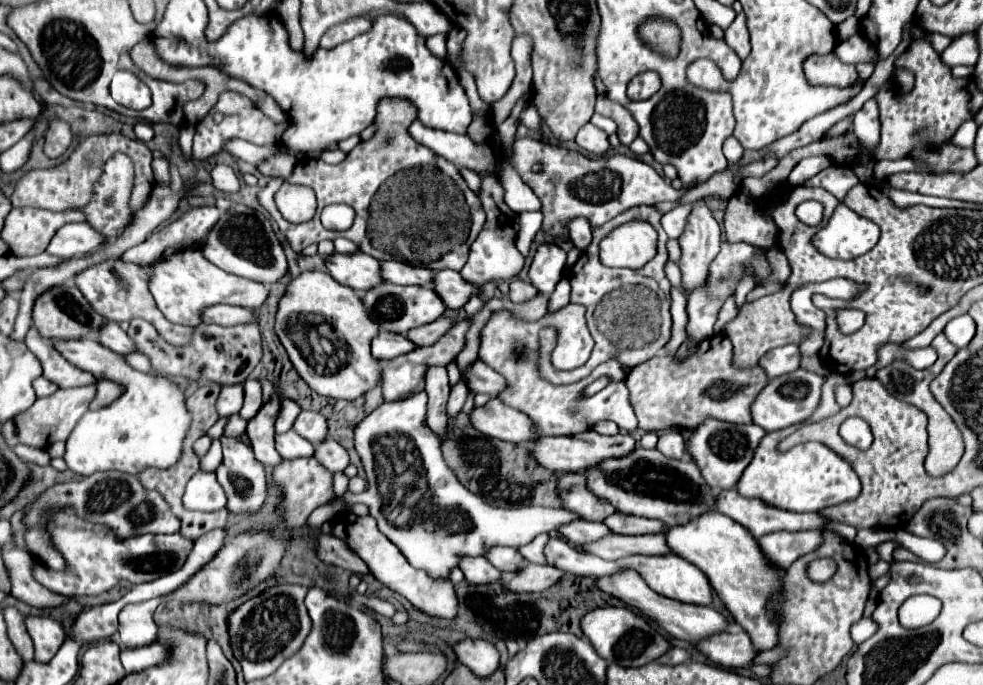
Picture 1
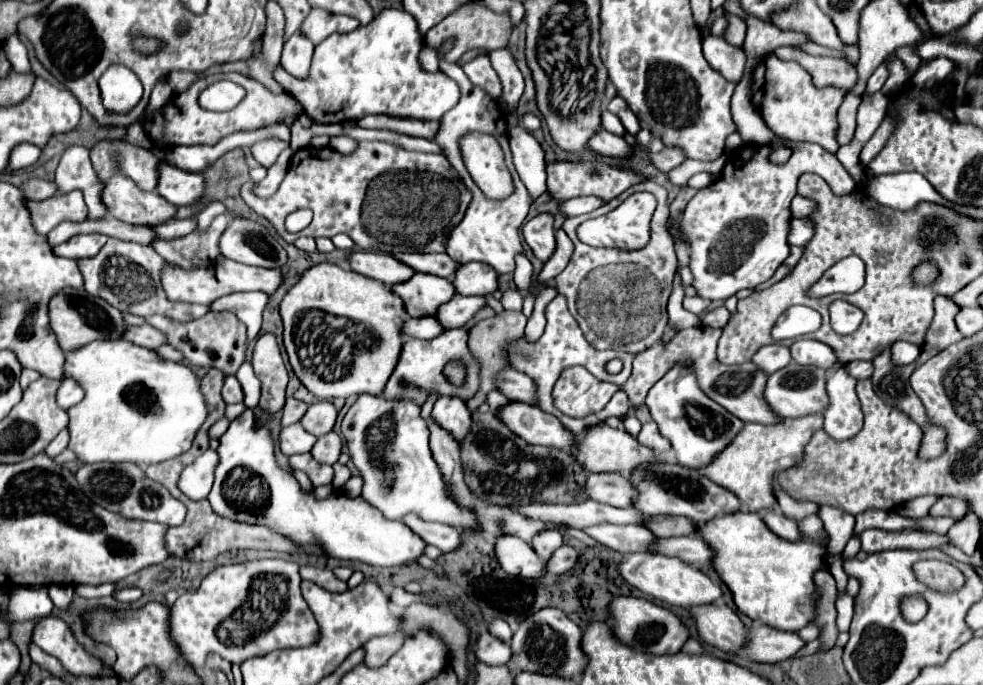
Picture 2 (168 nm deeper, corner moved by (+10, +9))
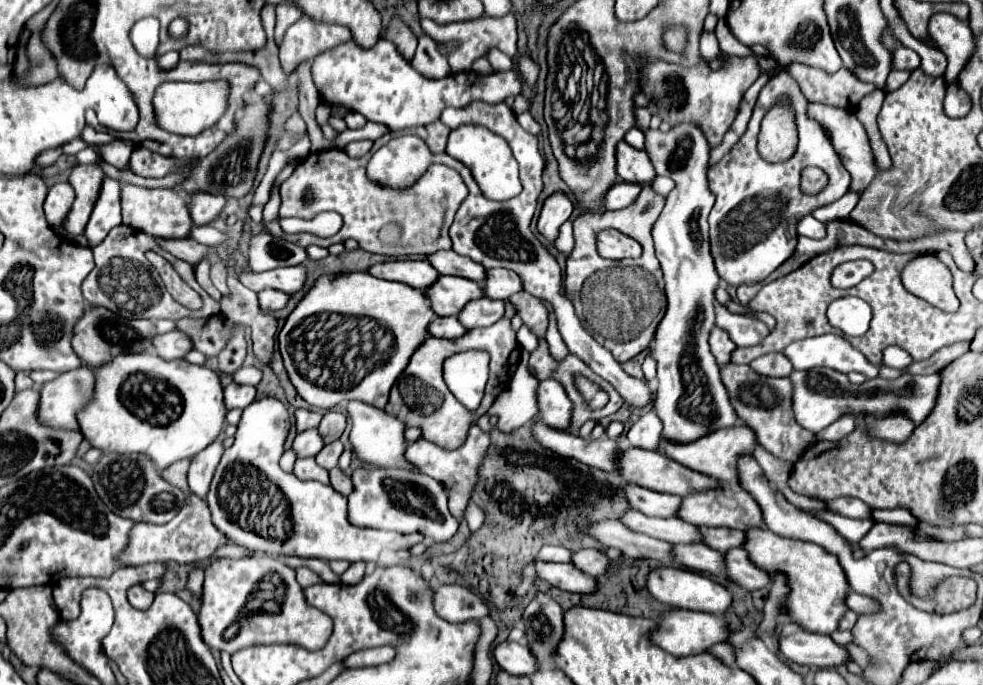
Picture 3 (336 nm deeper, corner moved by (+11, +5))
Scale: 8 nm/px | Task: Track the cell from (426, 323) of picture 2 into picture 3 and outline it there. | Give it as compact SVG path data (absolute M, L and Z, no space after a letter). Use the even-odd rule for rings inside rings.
M435 317L435 321L429 325L429 331L433 337L445 337L445 339L457 339L467 333L457 317Z

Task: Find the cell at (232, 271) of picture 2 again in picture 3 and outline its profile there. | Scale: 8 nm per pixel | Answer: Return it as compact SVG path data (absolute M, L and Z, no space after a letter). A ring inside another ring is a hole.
M303 265L279 267L279 269L271 269L271 271L263 271L263 273L243 271L239 275L239 279L243 285L247 285L249 289L253 289L257 293L261 289L279 289L285 293L297 293L305 285L307 267L303 267Z

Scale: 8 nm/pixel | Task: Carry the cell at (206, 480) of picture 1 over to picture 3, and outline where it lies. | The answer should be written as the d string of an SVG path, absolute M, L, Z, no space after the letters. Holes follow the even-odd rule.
M219 437L217 441L213 441L207 449L203 449L201 453L197 453L191 459L189 465L189 489L191 493L195 493L197 497L205 497L209 491L209 483L213 479L213 473L221 461L225 447L223 447L223 439Z

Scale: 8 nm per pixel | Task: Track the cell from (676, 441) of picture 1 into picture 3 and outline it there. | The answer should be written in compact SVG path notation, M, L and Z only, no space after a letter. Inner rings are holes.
M649 411L631 425L631 429L627 431L627 441L631 443L631 447L655 451L659 437L661 437L661 429L663 429L663 425L661 425L657 413Z

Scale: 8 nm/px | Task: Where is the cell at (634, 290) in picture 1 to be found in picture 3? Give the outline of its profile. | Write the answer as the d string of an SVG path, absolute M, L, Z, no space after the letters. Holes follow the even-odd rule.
M649 185L643 187L639 199L617 211L605 211L595 215L577 217L573 223L575 231L575 247L567 255L567 269L565 269L565 287L567 295L575 305L577 317L581 319L583 327L607 349L613 353L615 361L625 363L633 359L637 353L649 349L653 343L655 329L665 313L665 289L663 289L663 275L659 269L659 261L655 257L651 229L663 211L663 197L653 193ZM601 229L619 229L621 233L637 239L643 245L643 255L639 259L623 259L611 261L603 259L597 253L597 233Z

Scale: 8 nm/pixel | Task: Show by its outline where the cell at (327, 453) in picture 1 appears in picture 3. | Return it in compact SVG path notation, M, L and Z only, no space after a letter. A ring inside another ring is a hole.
M333 441L333 443L325 445L325 449L315 459L317 459L317 463L321 467L325 467L327 471L331 471L331 469L335 469L339 465L341 453L343 453L343 443L341 441Z

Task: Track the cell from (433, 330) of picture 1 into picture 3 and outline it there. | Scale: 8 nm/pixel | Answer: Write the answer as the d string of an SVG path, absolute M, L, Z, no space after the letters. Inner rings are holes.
M483 297L483 299L475 299L475 301L467 303L463 307L463 311L459 313L459 321L467 329L489 327L495 321L499 321L503 317L503 313L505 313L505 303L503 301Z

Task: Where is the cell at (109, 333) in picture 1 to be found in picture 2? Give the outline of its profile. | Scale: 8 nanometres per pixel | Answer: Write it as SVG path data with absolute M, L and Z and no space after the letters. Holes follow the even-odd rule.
M148 323L138 325L138 327L128 327L128 333L124 333L124 339L146 349L154 349L164 343L164 335L156 331L154 327L150 327Z

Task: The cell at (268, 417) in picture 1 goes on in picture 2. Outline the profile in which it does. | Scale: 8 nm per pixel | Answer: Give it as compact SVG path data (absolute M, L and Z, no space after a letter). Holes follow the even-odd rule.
M260 335L254 345L252 367L262 383L262 395L258 409L262 421L272 419L284 405L284 391L288 385L288 371L280 357L280 349L274 335Z

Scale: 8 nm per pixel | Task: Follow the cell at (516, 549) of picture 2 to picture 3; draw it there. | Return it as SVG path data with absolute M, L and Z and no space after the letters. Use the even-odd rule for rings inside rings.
M535 561L533 563L537 575L551 585L563 589L563 591L573 591L573 593L595 593L599 589L599 583L595 577L583 573L577 569L573 563L543 563Z

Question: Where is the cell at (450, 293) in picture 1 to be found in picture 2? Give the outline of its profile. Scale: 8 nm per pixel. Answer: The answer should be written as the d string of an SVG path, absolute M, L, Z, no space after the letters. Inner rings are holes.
M466 263L460 265L460 269L456 269L456 277L452 277L450 281L456 285L456 293L458 295L486 295L486 293L494 293L498 289L498 273L484 263Z

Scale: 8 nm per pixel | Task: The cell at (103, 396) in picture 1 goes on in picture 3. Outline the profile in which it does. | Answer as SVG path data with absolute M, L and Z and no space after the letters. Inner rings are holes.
M81 365L77 369L59 373L53 381L43 383L39 389L39 423L51 425L53 429L75 429L75 431L79 431L77 413L91 399L91 393L95 389L93 385L95 385L95 369L91 365Z

